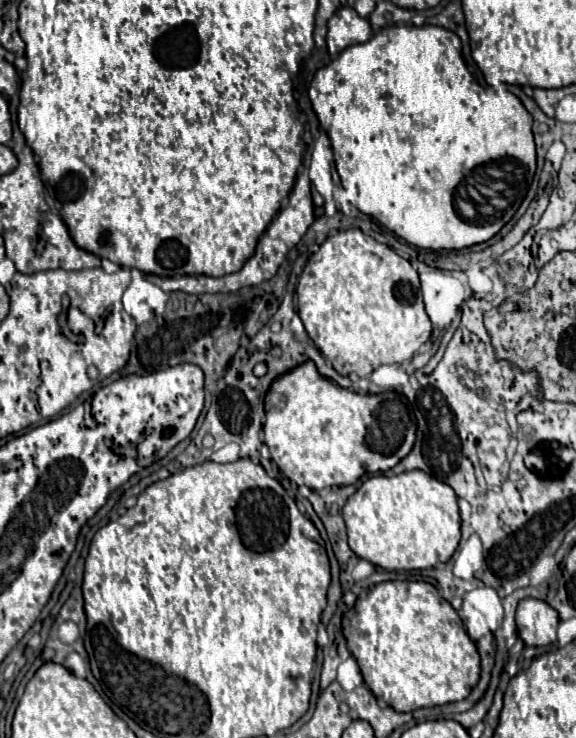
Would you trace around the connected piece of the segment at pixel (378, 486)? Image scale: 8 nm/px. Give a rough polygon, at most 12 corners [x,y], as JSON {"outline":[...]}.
{"outline":[[424,471],[366,479],[342,517],[388,571],[446,563],[454,489]]}

